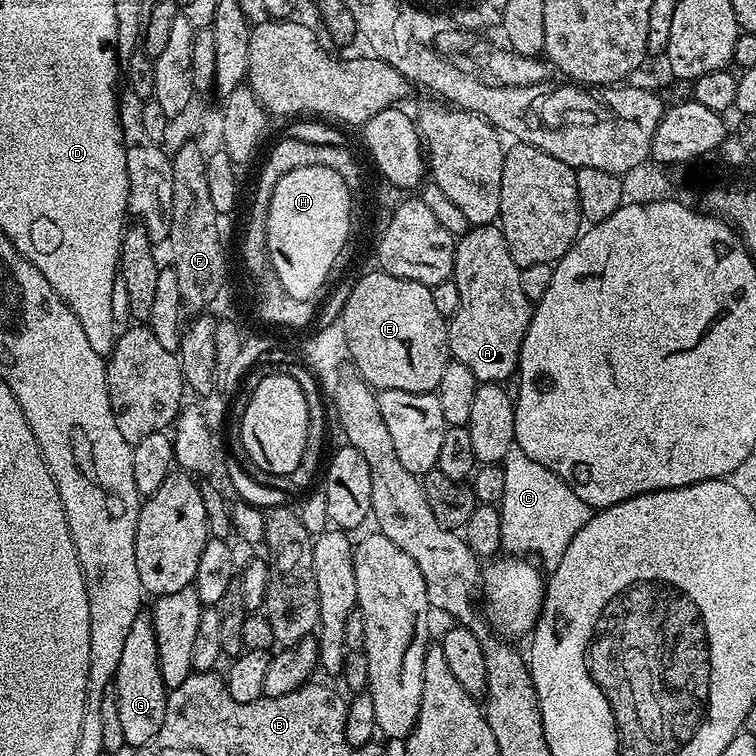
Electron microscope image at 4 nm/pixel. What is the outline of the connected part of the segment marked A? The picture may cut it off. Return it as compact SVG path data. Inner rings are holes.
M495 223L478 224L456 240L451 279L458 286L458 310L448 325L451 359L470 370L473 381L500 384L517 375L520 347L532 321L533 301L522 294L519 266L510 258L504 232Z

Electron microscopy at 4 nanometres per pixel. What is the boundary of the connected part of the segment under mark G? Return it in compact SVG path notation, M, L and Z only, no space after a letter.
M142 614L134 618L130 626L130 634L126 634L126 642L122 649L122 662L116 671L114 692L116 688L116 720L120 723L120 732L123 743L132 745L135 749L141 748L158 730L162 730L162 718L166 718L166 702L169 688L162 682L162 670L158 666L158 642L154 638L154 626L151 615Z

